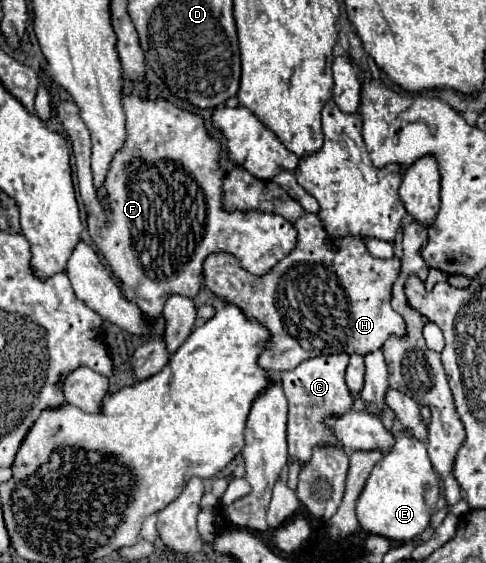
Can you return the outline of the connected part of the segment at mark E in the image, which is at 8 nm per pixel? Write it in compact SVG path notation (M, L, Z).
M400 434L390 454L374 466L358 498L356 516L360 526L370 534L378 534L394 542L410 542L426 530L440 495L440 479L428 458L426 444L408 434Z

